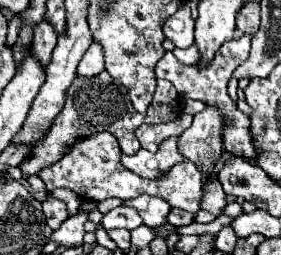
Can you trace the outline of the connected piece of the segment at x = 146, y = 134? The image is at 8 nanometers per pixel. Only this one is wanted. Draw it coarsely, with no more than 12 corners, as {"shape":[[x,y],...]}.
{"shape":[[181,114],[173,122],[137,128],[141,146],[155,152],[169,138],[179,136],[193,116]]}

